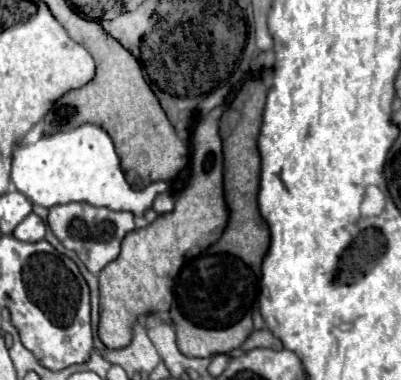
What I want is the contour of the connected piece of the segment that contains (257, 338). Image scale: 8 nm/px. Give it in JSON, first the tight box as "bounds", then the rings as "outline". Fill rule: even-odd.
{"bounds":[242,330,282,350],"outline":[[[256,330],[248,336],[248,340],[242,344],[242,350],[254,350],[254,348],[272,348],[272,350],[280,350],[282,342],[272,336],[268,330]]]}

